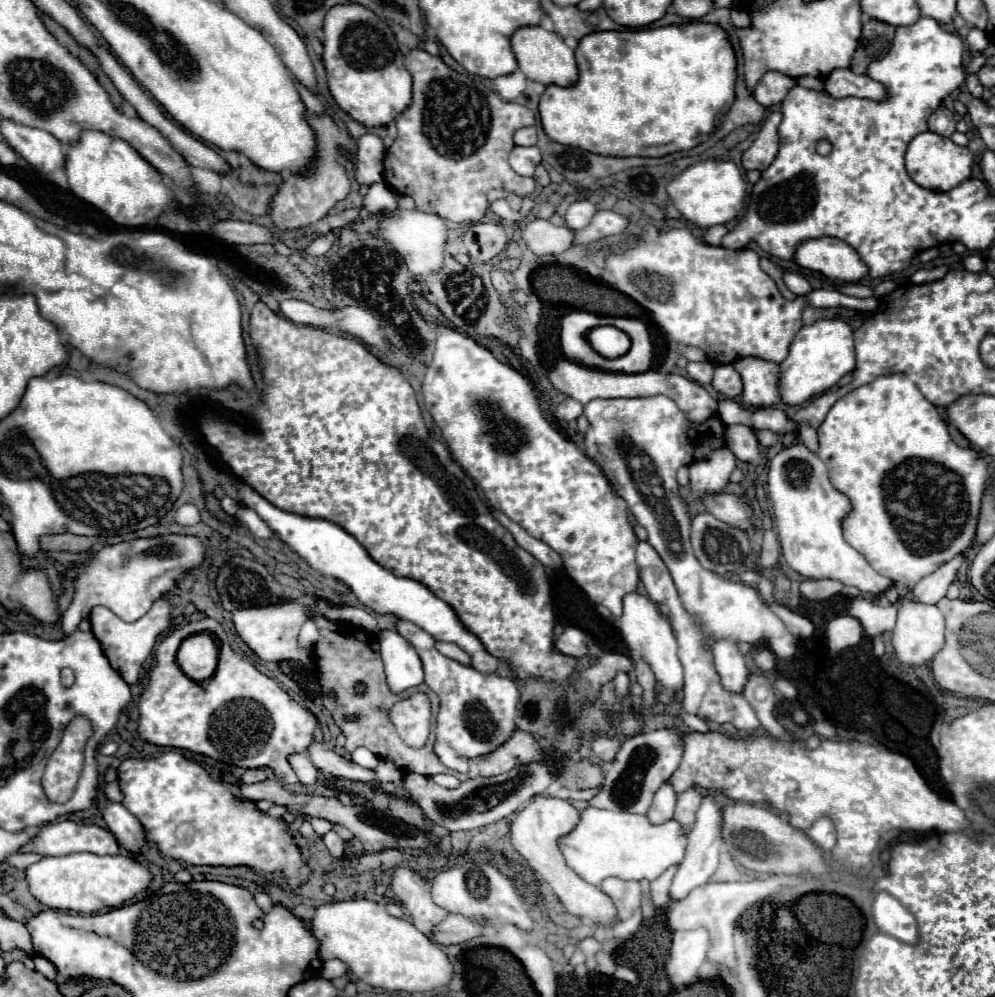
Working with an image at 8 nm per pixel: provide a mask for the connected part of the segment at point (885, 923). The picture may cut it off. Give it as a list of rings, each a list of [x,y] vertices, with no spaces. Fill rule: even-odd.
[[[880,892],[876,896],[872,914],[874,914],[876,926],[880,928],[880,932],[890,934],[906,944],[918,944],[920,938],[918,938],[916,918],[896,898],[890,898],[890,894]]]

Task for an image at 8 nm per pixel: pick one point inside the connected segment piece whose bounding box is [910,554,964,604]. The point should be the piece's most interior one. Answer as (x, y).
(929, 590)

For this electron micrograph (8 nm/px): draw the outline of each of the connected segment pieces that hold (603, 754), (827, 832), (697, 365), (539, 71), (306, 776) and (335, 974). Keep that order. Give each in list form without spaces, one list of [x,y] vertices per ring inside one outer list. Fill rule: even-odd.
[[[596,738],[592,750],[600,760],[614,760],[614,754],[620,748],[620,744],[622,738]]]
[[[828,816],[818,818],[808,830],[806,834],[810,834],[810,838],[814,838],[814,842],[818,842],[818,846],[824,852],[830,852],[836,844],[836,826]]]
[[[690,362],[688,366],[686,366],[686,374],[694,380],[694,382],[698,382],[698,384],[710,384],[710,380],[712,380],[712,374],[714,374],[714,366],[710,364],[710,362]]]
[[[522,26],[518,28],[512,38],[512,52],[518,60],[518,68],[524,72],[526,78],[540,82],[544,86],[556,84],[556,86],[572,86],[578,80],[578,68],[574,60],[574,50],[564,44],[564,40],[556,32],[548,32],[540,26]]]
[[[294,754],[294,756],[290,756],[290,764],[292,764],[296,776],[300,778],[300,782],[304,786],[316,784],[316,780],[318,780],[318,768],[312,764],[312,760],[308,756]]]
[[[338,958],[326,960],[322,966],[322,978],[326,978],[326,980],[334,980],[334,978],[340,978],[344,974],[346,974],[346,964]]]

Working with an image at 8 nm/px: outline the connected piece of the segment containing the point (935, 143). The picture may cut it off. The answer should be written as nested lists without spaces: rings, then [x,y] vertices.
[[[922,132],[918,134],[906,150],[906,170],[910,174],[910,178],[928,190],[952,190],[958,184],[962,184],[964,180],[970,178],[970,170],[972,170],[972,154],[968,148],[956,146],[950,138],[938,136],[934,132]]]

